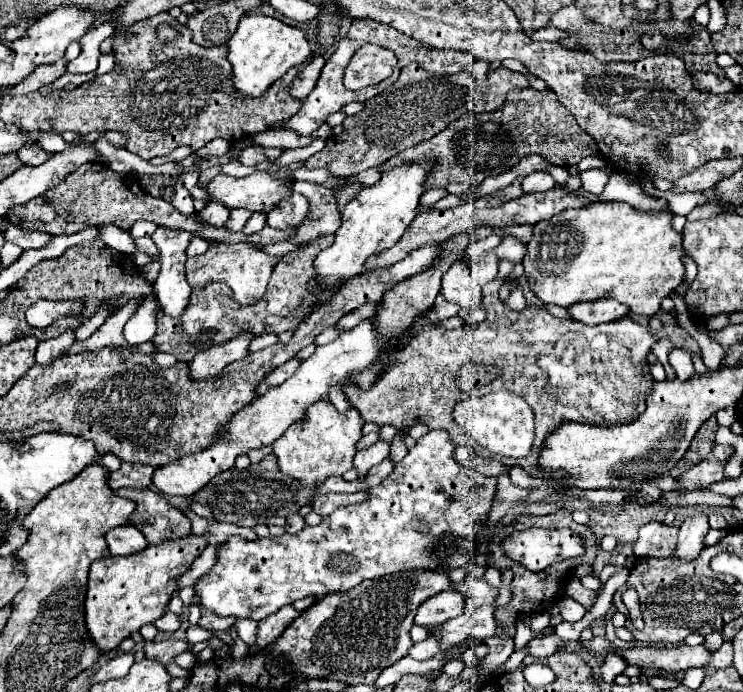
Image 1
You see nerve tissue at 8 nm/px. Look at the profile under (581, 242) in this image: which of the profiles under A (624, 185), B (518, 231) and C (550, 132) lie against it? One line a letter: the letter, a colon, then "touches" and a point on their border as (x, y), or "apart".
A: touches (633, 206)
B: touches (531, 235)
C: apart

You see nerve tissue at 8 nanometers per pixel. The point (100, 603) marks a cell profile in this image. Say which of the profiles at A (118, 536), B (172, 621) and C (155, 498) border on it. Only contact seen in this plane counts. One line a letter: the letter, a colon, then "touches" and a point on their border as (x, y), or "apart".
A: touches (131, 554)
B: touches (160, 617)
C: touches (171, 539)

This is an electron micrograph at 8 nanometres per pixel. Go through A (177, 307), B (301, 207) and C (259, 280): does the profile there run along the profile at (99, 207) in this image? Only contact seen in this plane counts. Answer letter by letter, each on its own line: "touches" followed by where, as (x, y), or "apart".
A: touches (177, 228)
B: touches (281, 229)
C: touches (233, 243)

